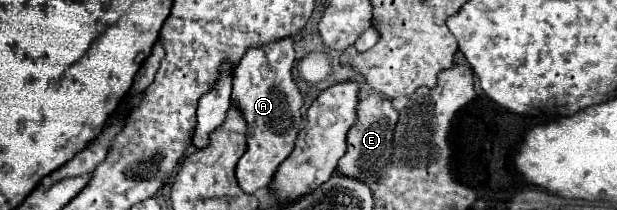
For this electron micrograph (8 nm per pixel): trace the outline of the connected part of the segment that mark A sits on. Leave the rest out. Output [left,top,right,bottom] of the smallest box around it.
[232,40,302,192]

